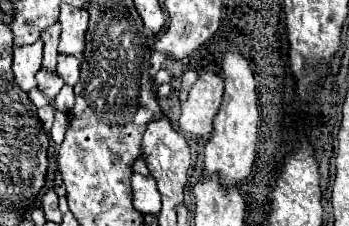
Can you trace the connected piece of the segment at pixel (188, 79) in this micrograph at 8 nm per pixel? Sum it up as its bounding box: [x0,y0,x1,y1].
[179,70,197,102]

